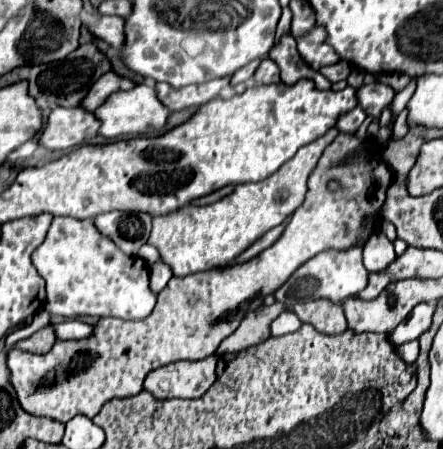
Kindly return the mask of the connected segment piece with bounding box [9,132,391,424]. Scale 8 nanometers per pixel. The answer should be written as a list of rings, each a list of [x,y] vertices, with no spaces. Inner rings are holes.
[[[339,132],[309,176],[305,202],[293,212],[281,238],[259,256],[243,264],[197,272],[185,278],[171,278],[161,290],[151,318],[141,322],[101,318],[93,326],[91,338],[59,340],[47,354],[11,350],[11,384],[23,410],[63,424],[77,414],[93,418],[107,400],[139,394],[141,384],[151,370],[179,360],[203,360],[213,354],[221,340],[233,334],[249,312],[265,306],[265,296],[279,290],[279,286],[283,286],[283,282],[287,282],[287,278],[315,254],[327,248],[349,248],[359,242],[361,234],[367,238],[373,230],[363,230],[361,220],[363,216],[371,216],[373,226],[381,220],[381,206],[385,202],[391,174],[379,152],[369,154],[367,158],[355,158],[347,166],[339,166],[339,162],[359,146],[361,140],[355,134]],[[333,178],[341,184],[335,192],[327,188],[327,182]]]

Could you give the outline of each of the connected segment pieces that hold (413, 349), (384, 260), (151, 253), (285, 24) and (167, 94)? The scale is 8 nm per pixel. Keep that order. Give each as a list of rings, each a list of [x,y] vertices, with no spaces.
[[[411,340],[411,342],[405,342],[403,346],[397,346],[395,350],[397,350],[399,358],[403,358],[403,362],[413,364],[417,360],[417,354],[419,354],[419,342]]]
[[[383,232],[371,234],[369,242],[363,248],[363,264],[369,272],[383,272],[383,268],[389,266],[389,262],[395,262],[397,252],[393,250],[391,240]]]
[[[145,243],[139,250],[138,256],[143,258],[147,264],[152,265],[160,260],[160,254],[157,249],[148,243]]]
[[[283,8],[283,14],[281,14],[281,20],[277,24],[277,36],[275,36],[275,44],[279,44],[279,40],[283,36],[291,34],[291,10],[289,8]]]
[[[217,78],[217,80],[195,84],[195,86],[183,86],[179,90],[175,90],[173,86],[167,86],[167,82],[155,82],[159,100],[165,106],[171,106],[171,110],[201,106],[201,104],[217,98],[223,88],[225,88],[225,78]]]

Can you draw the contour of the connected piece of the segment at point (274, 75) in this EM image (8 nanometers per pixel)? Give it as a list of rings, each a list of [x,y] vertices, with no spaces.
[[[265,58],[253,78],[259,84],[271,84],[271,82],[277,84],[277,82],[281,82],[281,78],[279,78],[279,66],[275,66],[275,62],[271,62],[271,58]]]

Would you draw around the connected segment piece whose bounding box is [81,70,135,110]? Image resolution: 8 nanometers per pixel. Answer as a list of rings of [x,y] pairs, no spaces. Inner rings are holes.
[[[113,70],[103,74],[89,90],[89,94],[85,96],[85,100],[81,102],[83,108],[87,110],[97,110],[97,106],[101,106],[101,102],[105,102],[113,92],[117,90],[131,90],[135,86],[135,82],[131,78],[119,76]]]

